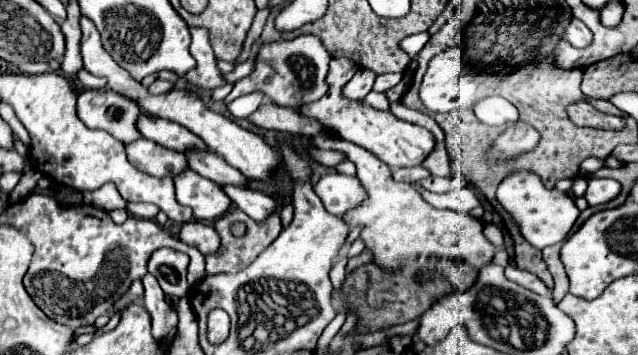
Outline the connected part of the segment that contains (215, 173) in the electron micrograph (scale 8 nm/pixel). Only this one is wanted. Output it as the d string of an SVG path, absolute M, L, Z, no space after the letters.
M212 151L186 153L186 157L188 157L188 167L192 171L196 171L198 175L202 175L218 185L240 185L240 187L246 185L246 177Z

